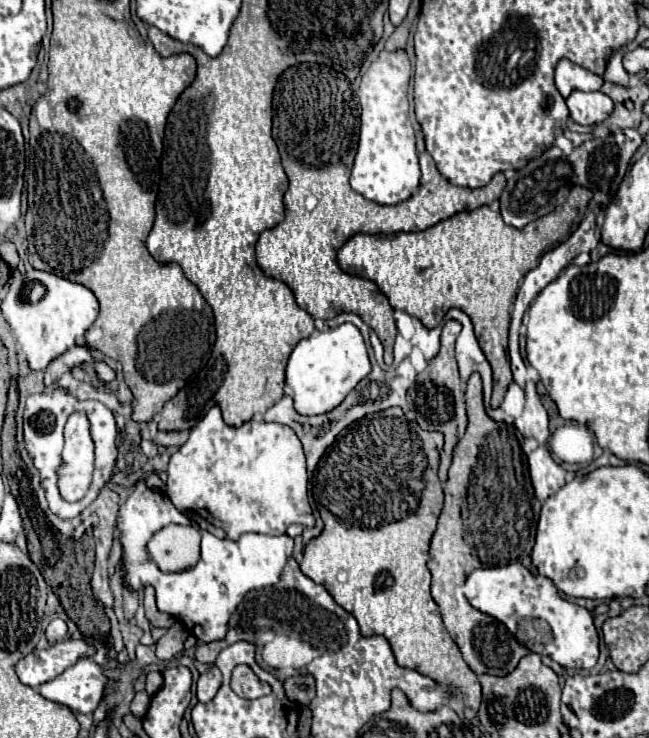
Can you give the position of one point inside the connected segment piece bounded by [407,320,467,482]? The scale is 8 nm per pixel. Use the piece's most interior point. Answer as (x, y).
(437, 398)

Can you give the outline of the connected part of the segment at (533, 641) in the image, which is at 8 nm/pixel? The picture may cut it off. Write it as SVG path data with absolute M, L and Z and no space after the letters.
M521 562L507 564L501 568L477 568L477 570L473 570L469 574L469 578L465 580L465 596L473 608L503 622L509 628L509 632L517 638L517 642L521 642L525 648L529 648L541 656L553 658L563 668L587 668L587 670L591 670L597 664L599 634L595 630L591 612L587 608L559 596L557 586L553 582L549 582L549 578L545 578L541 574L533 574Z

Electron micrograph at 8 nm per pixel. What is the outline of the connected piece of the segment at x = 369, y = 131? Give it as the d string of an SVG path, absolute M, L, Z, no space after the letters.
M383 50L365 72L357 90L361 104L361 134L351 172L351 188L377 204L399 204L419 186L415 132L407 116L409 76L411 66L405 50Z

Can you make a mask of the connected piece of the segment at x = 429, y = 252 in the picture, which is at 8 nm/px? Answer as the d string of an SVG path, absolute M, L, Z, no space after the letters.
M563 204L545 218L539 218L537 222L531 222L529 226L517 230L513 226L507 226L499 212L491 210L489 206L479 206L475 210L463 210L443 222L437 222L435 226L421 230L421 232L397 232L397 234L355 234L351 236L339 250L339 266L347 274L355 274L367 280L373 280L389 298L391 306L397 310L405 310L411 316L419 318L427 328L435 328L443 314L449 308L461 308L473 322L475 334L479 340L479 346L483 354L487 356L491 368L493 368L493 398L491 406L497 408L503 402L503 396L507 392L511 376L509 356L507 356L507 336L509 336L509 318L511 318L511 306L513 296L519 288L519 282L523 276L535 268L545 252L549 252L555 242L561 244L581 222L581 212L573 208L571 204Z

